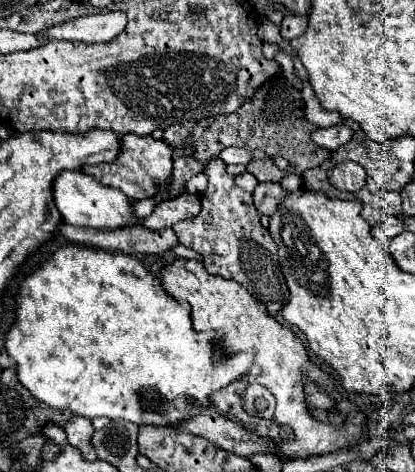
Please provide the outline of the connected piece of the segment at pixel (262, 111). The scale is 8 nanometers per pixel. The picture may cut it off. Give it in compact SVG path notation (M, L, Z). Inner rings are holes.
M278 77L272 81L266 81L254 95L252 101L246 101L236 113L232 115L218 115L218 117L208 117L202 121L194 123L178 123L170 125L164 129L164 141L174 149L174 189L176 191L162 191L162 197L178 197L184 193L186 181L202 171L206 167L206 159L218 155L218 147L244 147L248 151L260 149L266 153L266 159L262 161L250 161L248 163L248 173L252 173L258 181L280 181L282 177L288 175L288 171L282 171L274 165L274 157L284 157L290 163L290 173L302 175L302 171L310 167L318 167L330 157L330 151L324 147L316 147L312 143L310 133L316 131L318 127L308 123L304 119L304 101L298 89L290 85L284 77ZM184 145L194 145L196 151L194 155L182 155Z

